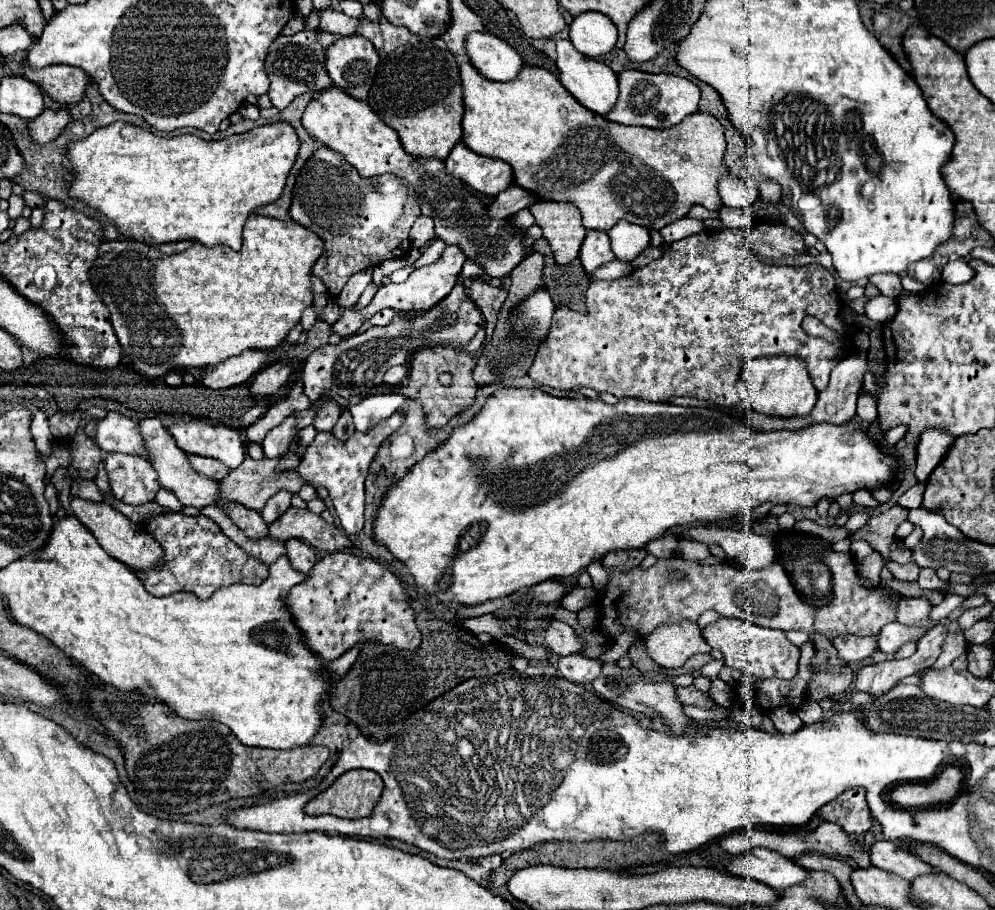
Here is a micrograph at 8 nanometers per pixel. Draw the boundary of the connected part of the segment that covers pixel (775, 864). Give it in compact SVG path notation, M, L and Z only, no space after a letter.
M755 848L735 856L735 860L725 864L723 870L747 880L761 880L761 884L769 884L777 892L801 884L807 876L807 870L797 866L793 860L767 848Z

